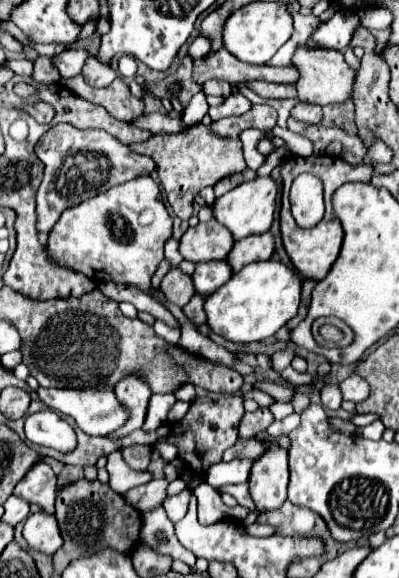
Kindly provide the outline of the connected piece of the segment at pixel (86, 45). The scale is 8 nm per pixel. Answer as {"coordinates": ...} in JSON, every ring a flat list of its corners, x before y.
{"coordinates":[[94,31,90,37,86,37,84,41,76,41,76,43,72,43,72,45,68,45,68,49,84,49,88,55,96,55,98,53,98,47,100,47,100,33,98,31]]}

